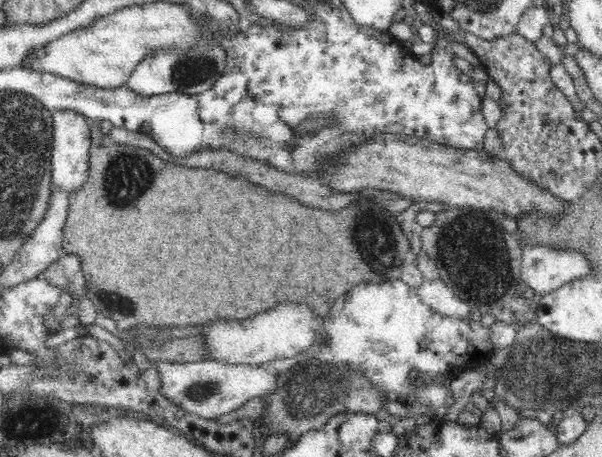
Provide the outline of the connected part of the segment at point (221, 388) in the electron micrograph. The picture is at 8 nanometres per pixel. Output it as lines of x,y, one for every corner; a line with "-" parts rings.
211,360
185,364
161,361
157,362
157,371
161,377
160,393
165,398
188,413
211,421
239,409
252,397
262,397
279,390
276,374
265,365
261,367
245,364
227,365

